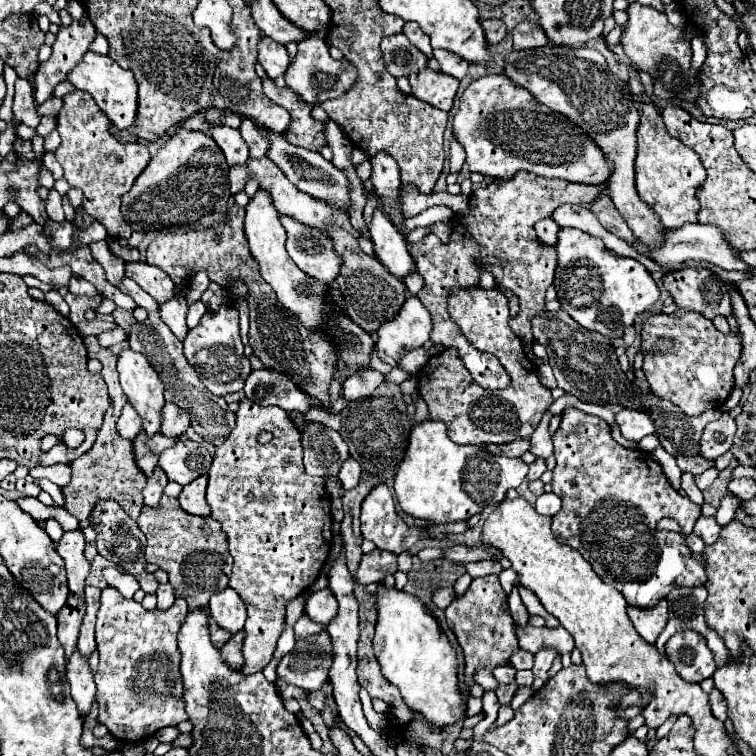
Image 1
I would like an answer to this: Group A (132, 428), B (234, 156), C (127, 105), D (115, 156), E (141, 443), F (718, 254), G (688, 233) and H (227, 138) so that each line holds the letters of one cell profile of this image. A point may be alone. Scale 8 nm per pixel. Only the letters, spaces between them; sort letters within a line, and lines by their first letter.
A
B H
C
D
E
F G

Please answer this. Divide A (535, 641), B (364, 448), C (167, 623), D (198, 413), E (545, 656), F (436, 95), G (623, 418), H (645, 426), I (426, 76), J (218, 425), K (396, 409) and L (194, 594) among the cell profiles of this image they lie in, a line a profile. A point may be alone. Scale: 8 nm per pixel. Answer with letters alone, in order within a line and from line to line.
A
B K
C
D J
E
F I
G H
L

